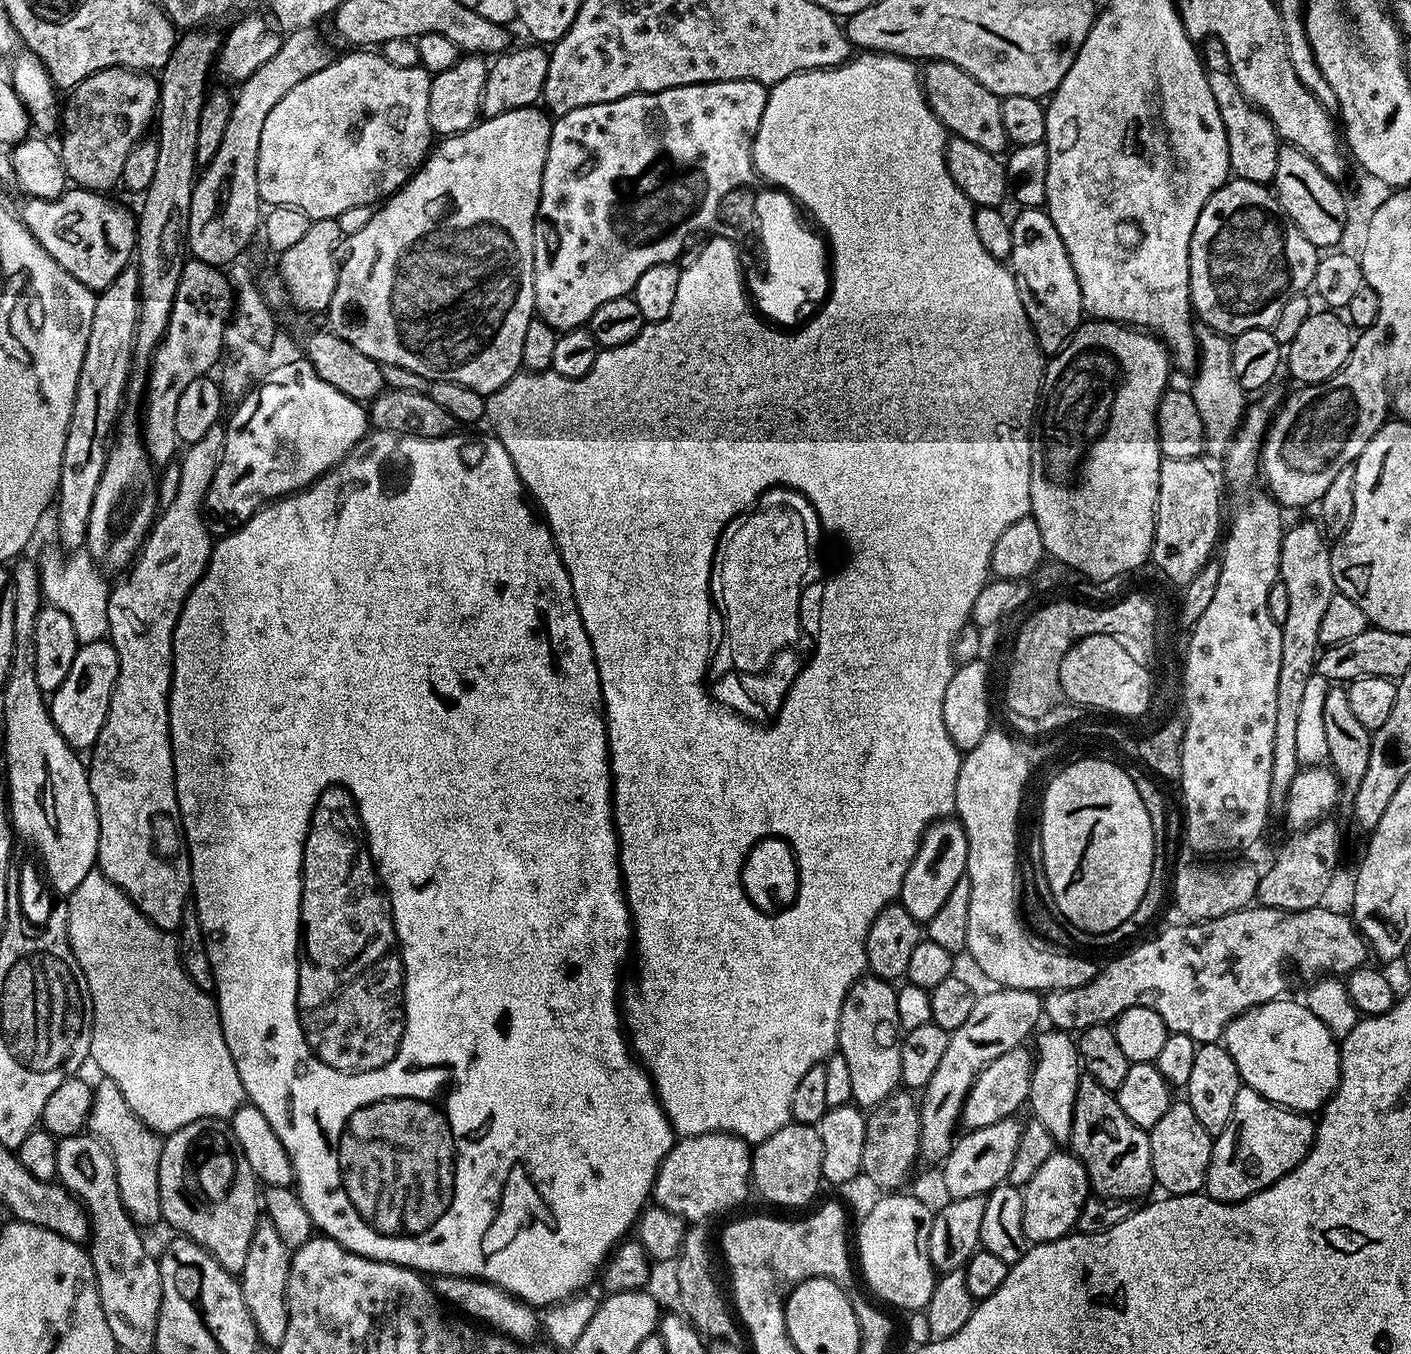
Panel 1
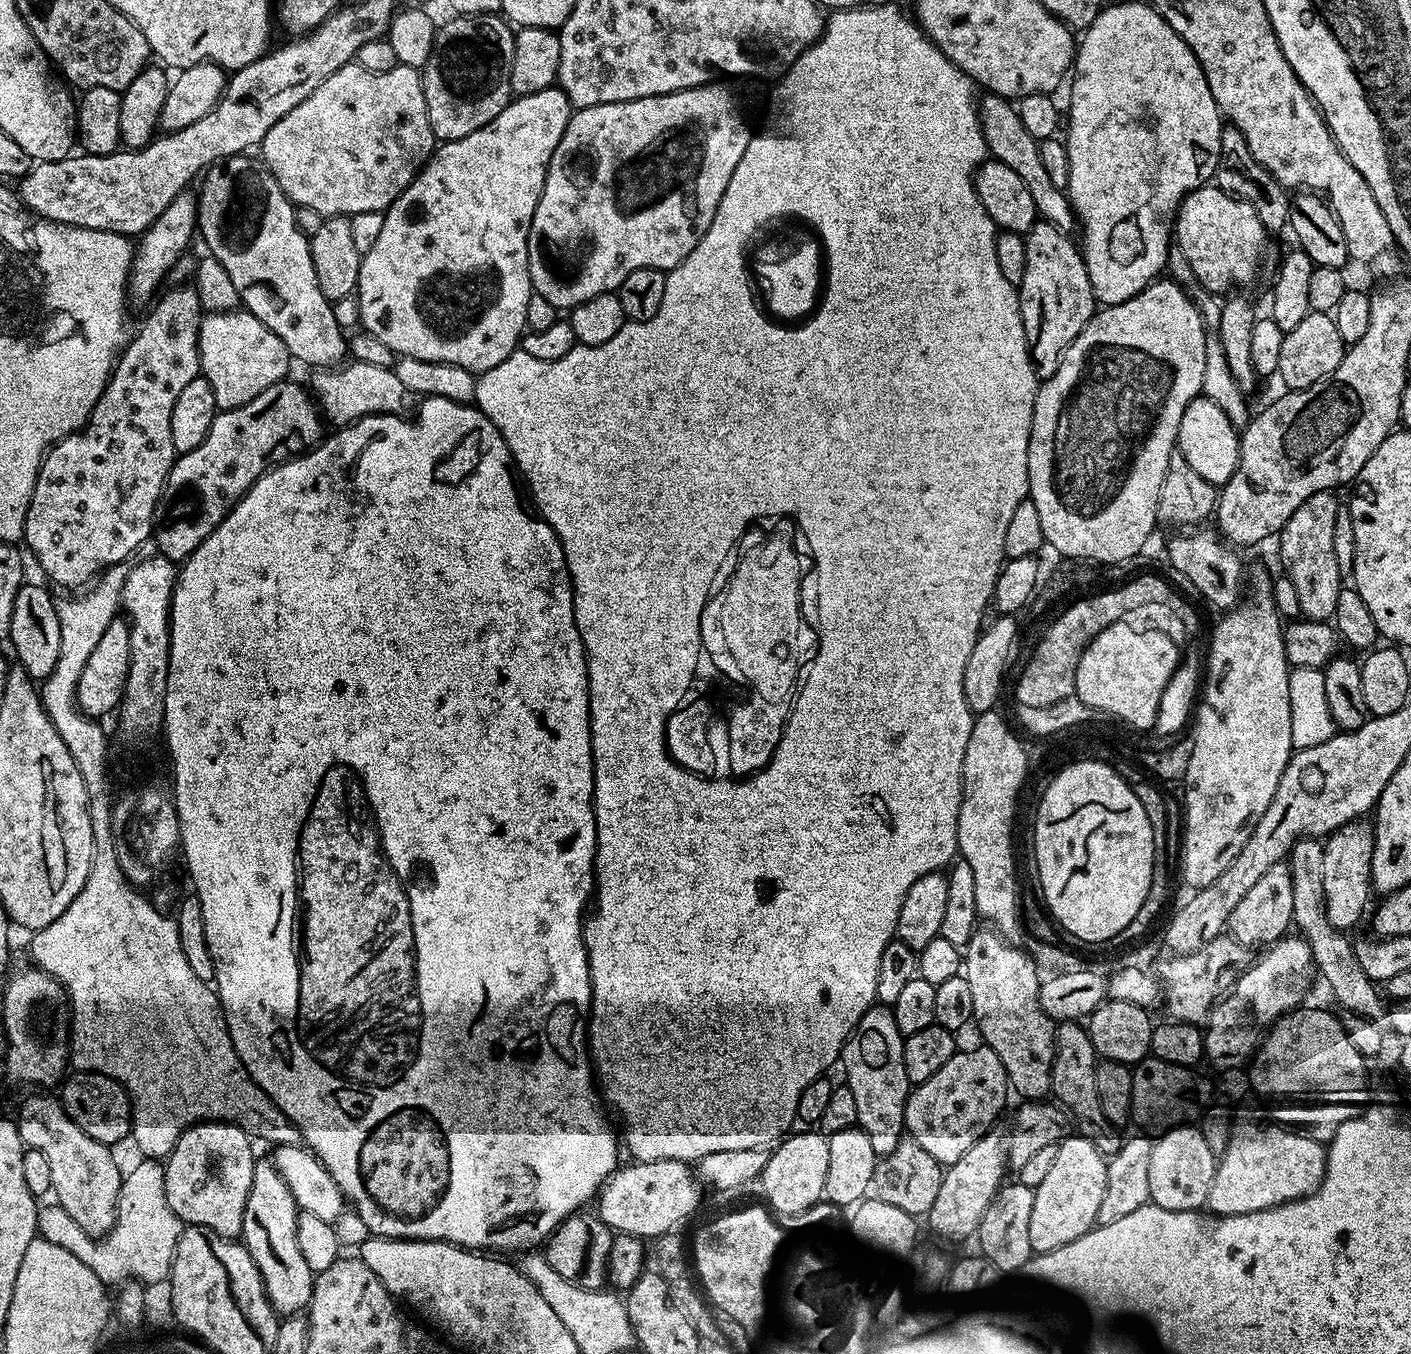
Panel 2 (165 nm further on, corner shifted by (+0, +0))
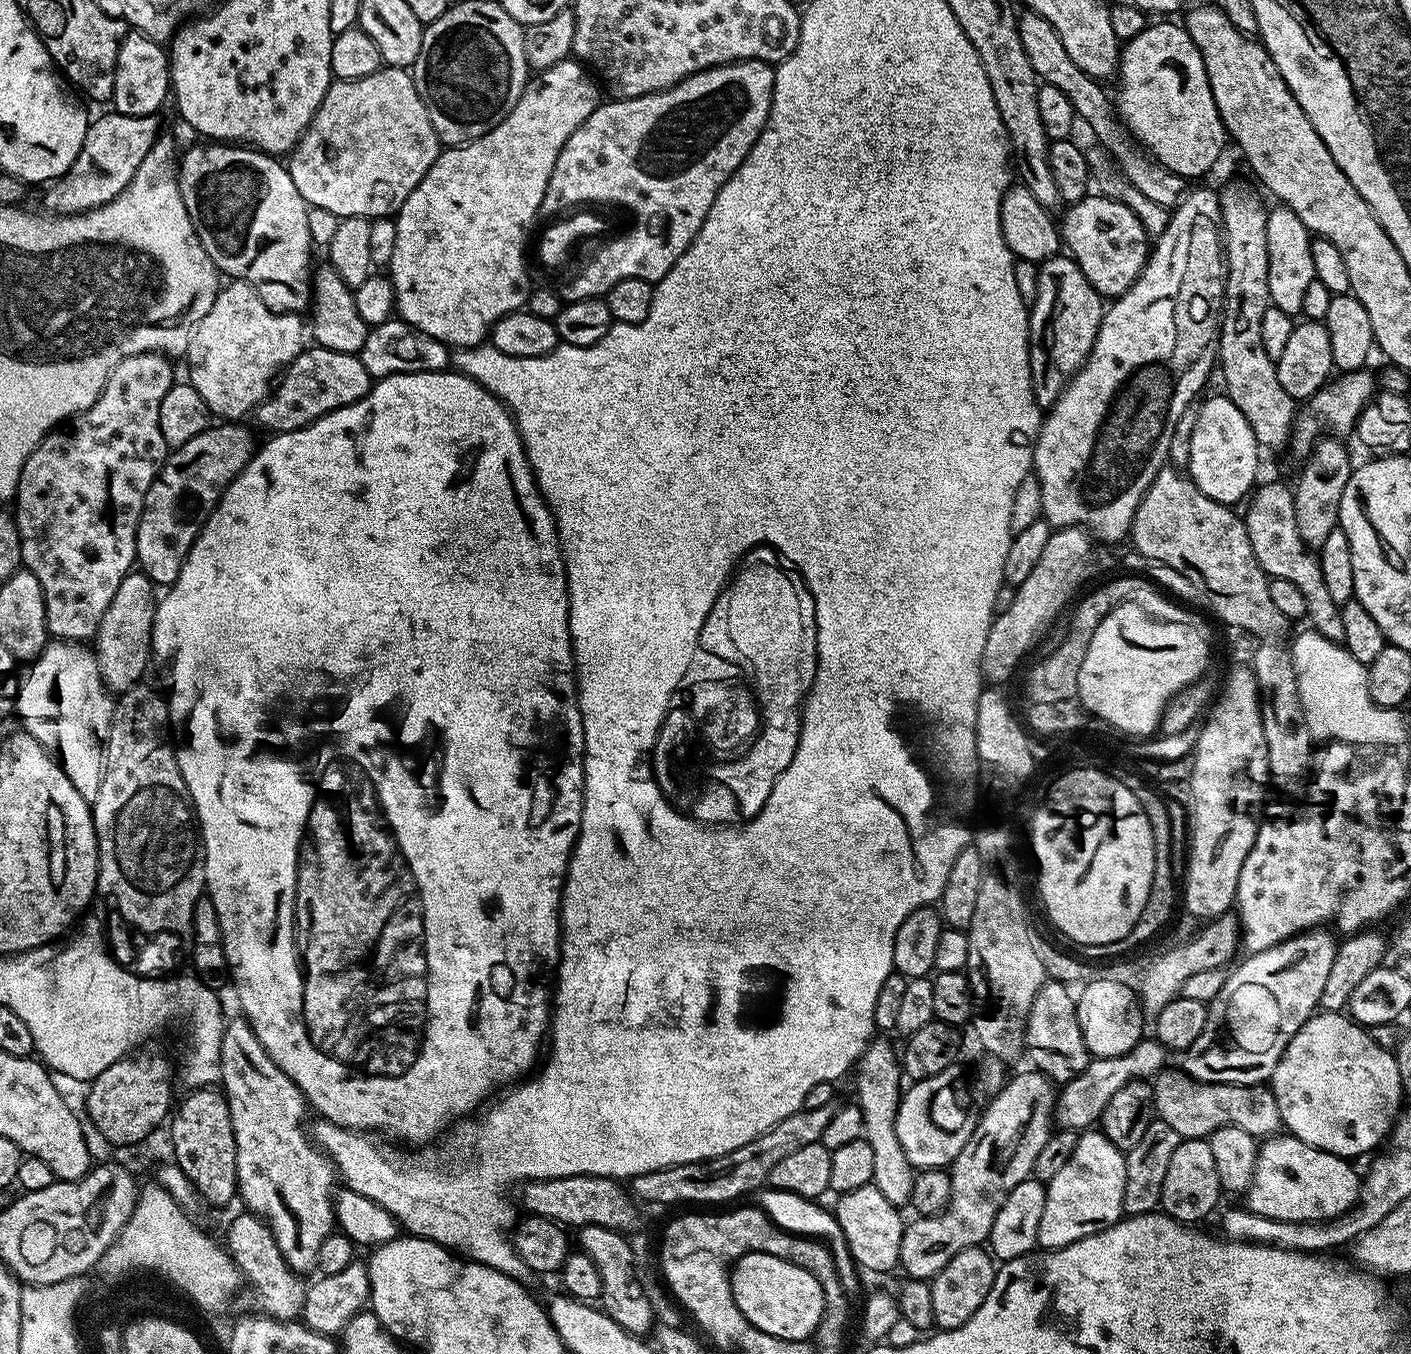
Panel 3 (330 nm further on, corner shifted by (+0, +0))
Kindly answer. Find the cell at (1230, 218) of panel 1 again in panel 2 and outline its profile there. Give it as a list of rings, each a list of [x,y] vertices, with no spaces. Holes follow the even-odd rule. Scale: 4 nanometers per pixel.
[[[1215,186],[1195,188],[1185,196],[1176,212],[1174,244],[1182,250],[1190,270],[1203,288],[1213,294],[1248,290],[1260,280],[1264,255],[1268,252],[1268,227],[1258,218],[1258,210],[1250,202],[1239,200]]]

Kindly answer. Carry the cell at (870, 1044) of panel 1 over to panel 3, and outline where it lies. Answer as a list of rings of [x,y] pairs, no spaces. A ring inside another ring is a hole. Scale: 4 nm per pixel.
[[[879,1038],[873,1039],[868,1045],[868,1049],[860,1055],[860,1059],[854,1068],[854,1076],[856,1072],[856,1096],[855,1099],[862,1110],[862,1118],[864,1119],[863,1139],[870,1142],[870,1150],[874,1150],[874,1174],[872,1175],[872,1184],[880,1191],[882,1198],[886,1198],[886,1202],[897,1206],[904,1206],[912,1199],[912,1191],[914,1190],[914,1182],[916,1181],[917,1169],[906,1158],[906,1154],[902,1154],[902,1142],[898,1142],[898,1130],[896,1129],[896,1111],[900,1105],[900,1097],[902,1095],[902,1084],[900,1088],[900,1080],[902,1081],[902,1060],[896,1052],[884,1040]]]

